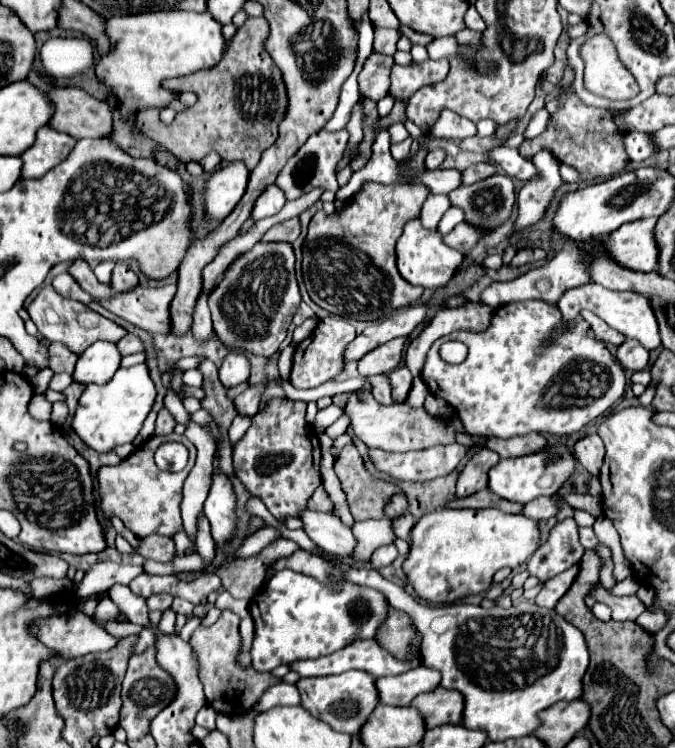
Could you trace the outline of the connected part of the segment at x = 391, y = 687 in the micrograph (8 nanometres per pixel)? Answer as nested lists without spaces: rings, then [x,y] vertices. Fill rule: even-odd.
[[[418,665],[408,673],[396,677],[382,677],[376,681],[380,703],[384,705],[410,705],[412,699],[420,693],[432,691],[440,685],[440,673],[436,669]]]

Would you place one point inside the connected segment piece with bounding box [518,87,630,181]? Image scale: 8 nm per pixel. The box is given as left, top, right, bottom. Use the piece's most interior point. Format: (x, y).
(587, 138)

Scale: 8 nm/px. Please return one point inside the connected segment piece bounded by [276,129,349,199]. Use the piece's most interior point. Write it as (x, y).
(313, 166)

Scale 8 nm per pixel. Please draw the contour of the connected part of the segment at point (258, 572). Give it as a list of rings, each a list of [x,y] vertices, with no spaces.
[[[278,539],[264,547],[258,555],[248,559],[230,561],[214,569],[214,573],[222,579],[222,589],[228,591],[234,599],[252,599],[262,587],[266,567],[280,557],[290,557],[298,545],[290,539]]]

